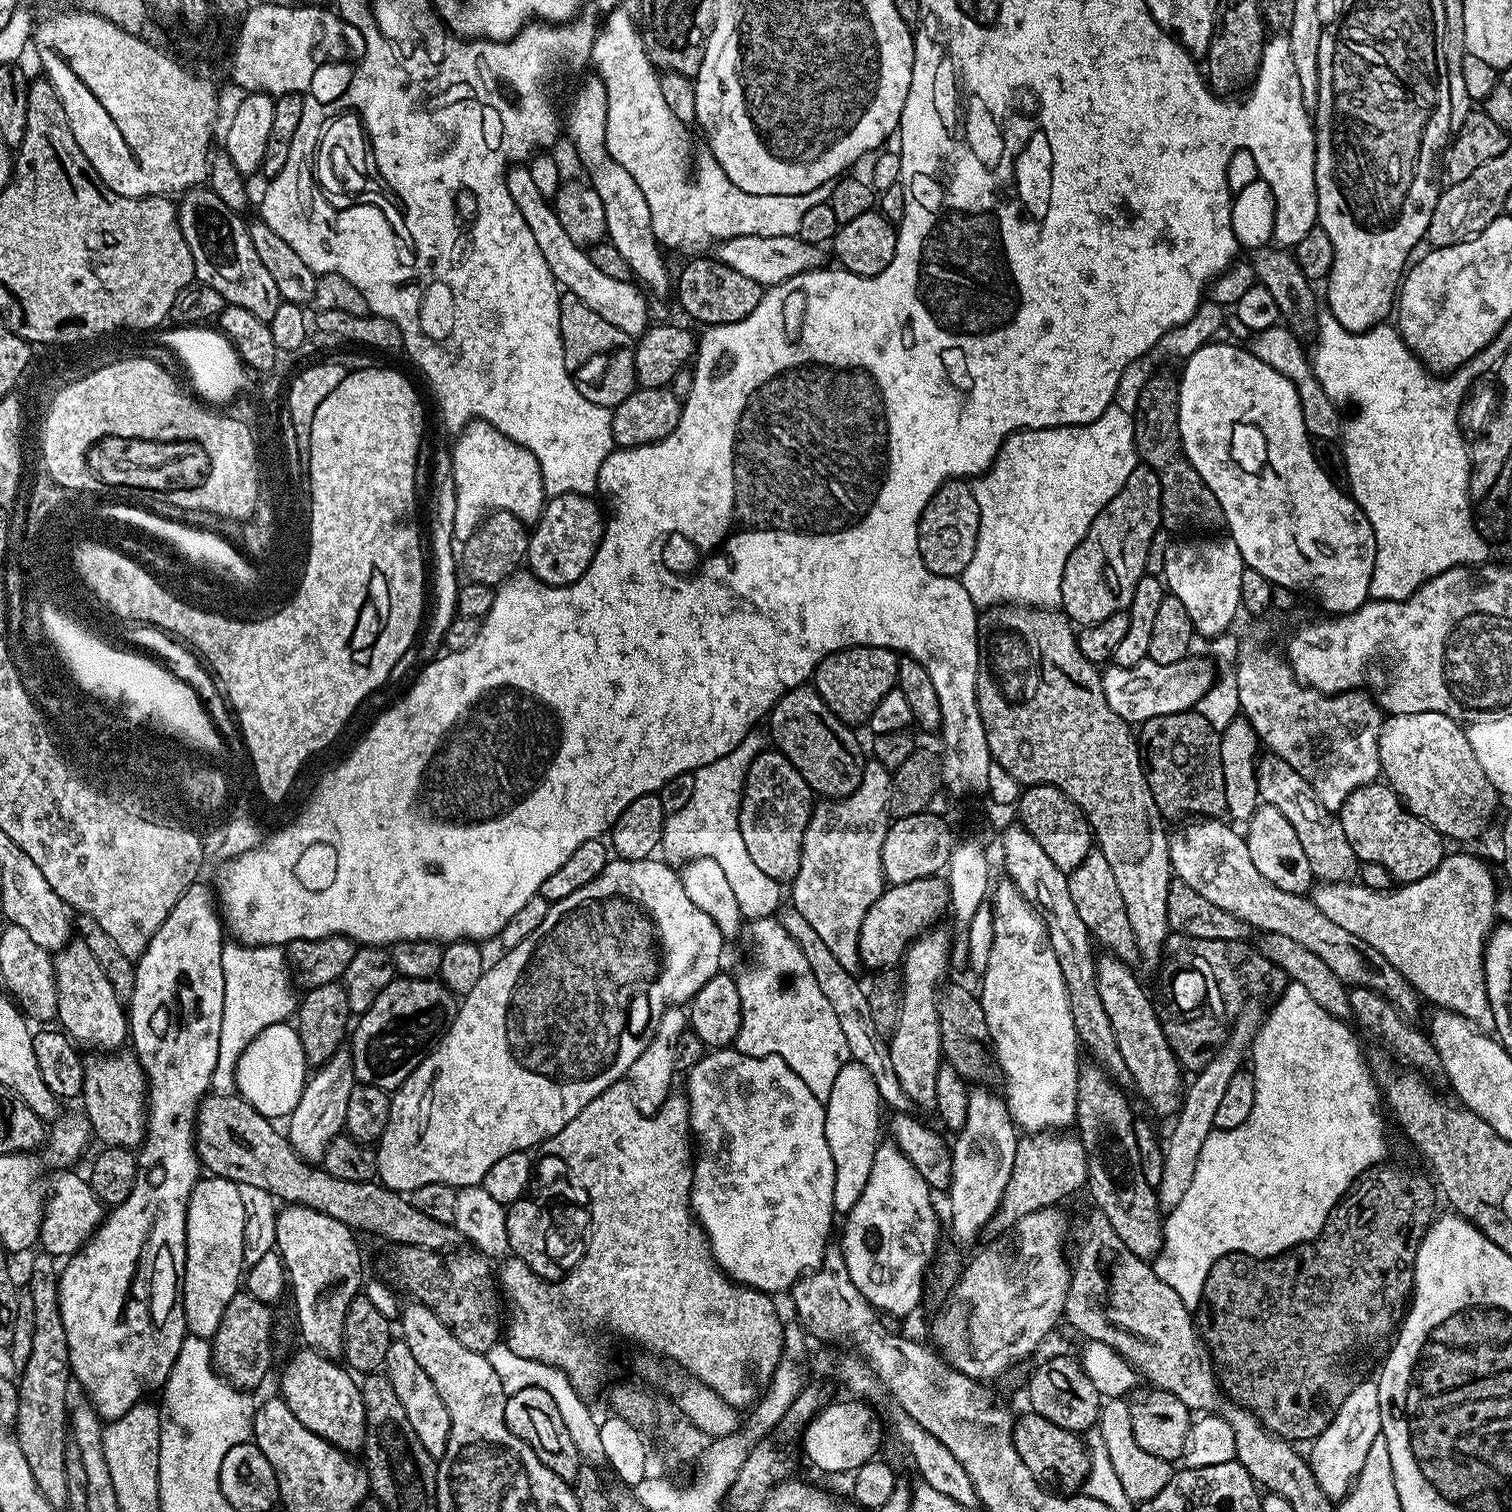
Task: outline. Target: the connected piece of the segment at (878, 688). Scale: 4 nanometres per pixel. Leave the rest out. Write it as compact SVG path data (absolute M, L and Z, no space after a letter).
M843 648L822 658L814 673L814 687L843 724L863 725L870 718L874 706L878 706L878 702L882 702L882 698L896 687L899 665L897 653L890 648Z

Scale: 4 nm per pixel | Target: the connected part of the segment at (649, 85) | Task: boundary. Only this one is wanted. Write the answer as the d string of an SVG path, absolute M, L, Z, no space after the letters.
M619 6L611 13L606 15L603 23L599 28L596 40L593 42L593 52L591 63L596 66L598 78L604 84L606 90L606 150L611 163L620 164L622 170L626 170L626 174L630 174L630 178L634 178L634 182L638 182L638 190L642 190L643 196L646 198L646 206L650 206L650 218L652 219L652 233L656 235L657 245L668 248L681 248L684 252L692 252L688 254L696 254L699 248L704 248L708 243L721 240L729 240L730 238L738 238L739 236L795 236L802 226L802 218L806 214L806 210L810 210L813 206L819 204L827 204L832 199L832 184L823 184L814 190L810 190L806 194L746 194L746 190L738 190L738 186L734 186L734 182L730 182L730 178L726 178L726 170L722 170L722 166L718 166L718 162L712 156L711 152L701 150L696 156L696 180L692 180L692 140L688 137L690 132L689 125L678 122L678 118L674 118L674 110L670 110L670 106L666 106L666 98L662 98L662 86L660 85L661 73L650 62L648 51L644 45L644 38L641 31L632 22L632 16Z

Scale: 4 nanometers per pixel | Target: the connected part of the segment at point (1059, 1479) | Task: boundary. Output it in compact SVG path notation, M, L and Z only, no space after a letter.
M1025 1411L1024 1417L1017 1419L1013 1426L1013 1445L1017 1448L1018 1457L1026 1464L1034 1478L1045 1485L1054 1486L1068 1494L1076 1494L1083 1489L1088 1476L1089 1454L1085 1441L1079 1435L1062 1426L1054 1426L1036 1412Z

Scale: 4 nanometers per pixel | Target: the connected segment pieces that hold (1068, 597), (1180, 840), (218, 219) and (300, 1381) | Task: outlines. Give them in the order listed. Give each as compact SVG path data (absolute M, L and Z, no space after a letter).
M1137 463L1130 478L1126 478L1126 486L1094 518L1086 538L1074 546L1070 558L1066 558L1060 591L1062 611L1073 625L1097 624L1132 605L1134 586L1146 574L1144 567L1151 539L1162 528L1161 498L1158 474L1148 464Z
M1196 818L1188 822L1192 824L1169 835L1168 849L1175 879L1186 882L1190 890L1198 890L1206 902L1214 902L1214 906L1243 920L1249 929L1260 928L1261 933L1277 932L1318 954L1344 984L1382 994L1401 1013L1409 1014L1415 1010L1418 993L1397 968L1390 966L1374 946L1330 922L1322 910L1312 905L1311 899L1298 892L1278 890L1274 882L1266 882L1266 878L1258 874L1254 862L1250 862L1247 839L1241 833L1239 836L1231 823L1224 822L1220 818Z
M207 186L187 189L179 197L176 210L176 221L194 258L196 280L206 286L214 286L228 304L242 306L250 310L254 318L270 321L282 301L278 286L274 286L274 278L270 278L266 266L262 266L258 259L254 242L250 242L244 218L241 213L230 210L230 206L226 206L226 202L222 202L222 198Z
M304 1346L301 1349L285 1362L280 1372L279 1395L306 1430L314 1430L318 1438L330 1442L338 1450L359 1453L366 1438L366 1410L357 1377L343 1363L323 1356L313 1348Z

